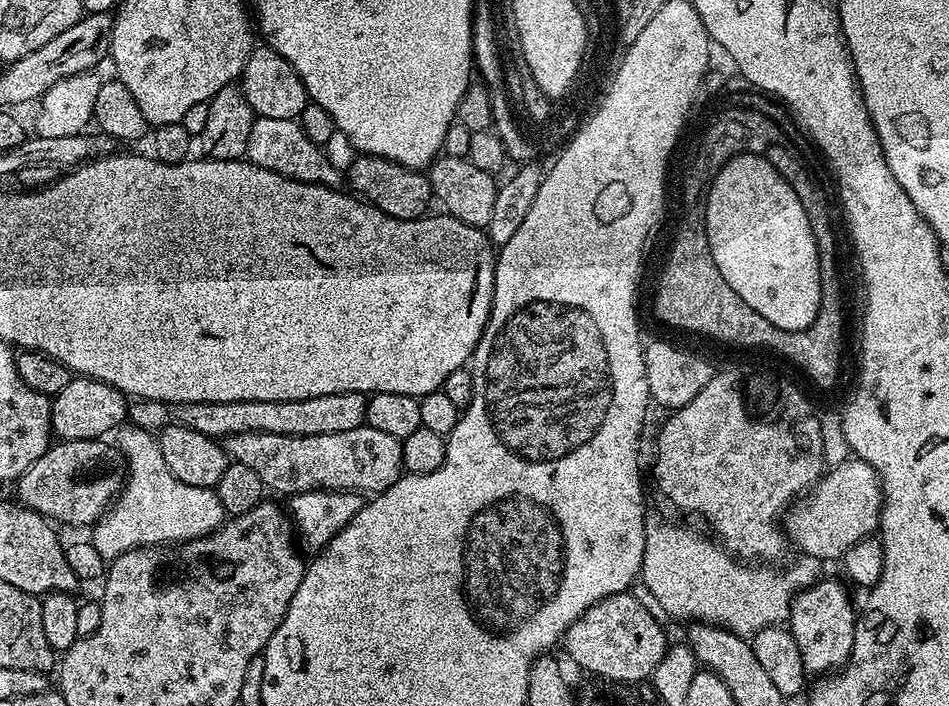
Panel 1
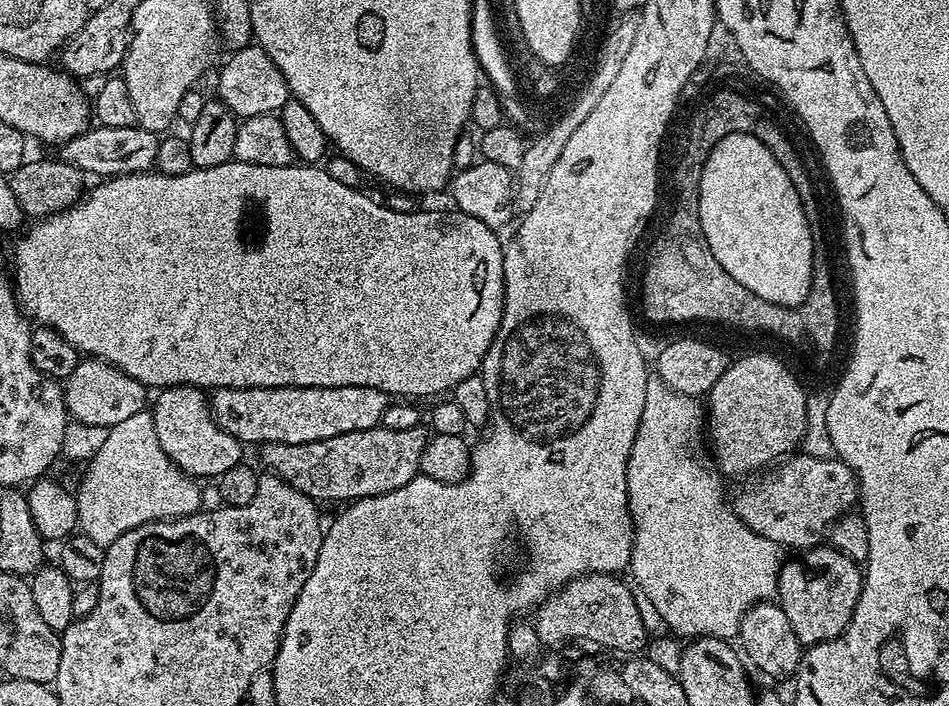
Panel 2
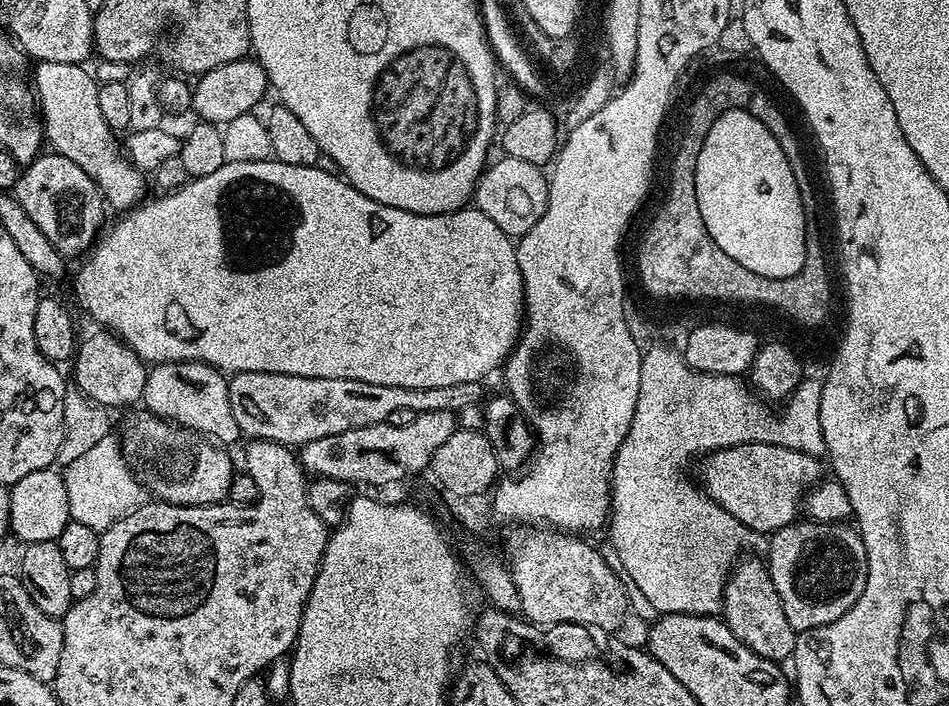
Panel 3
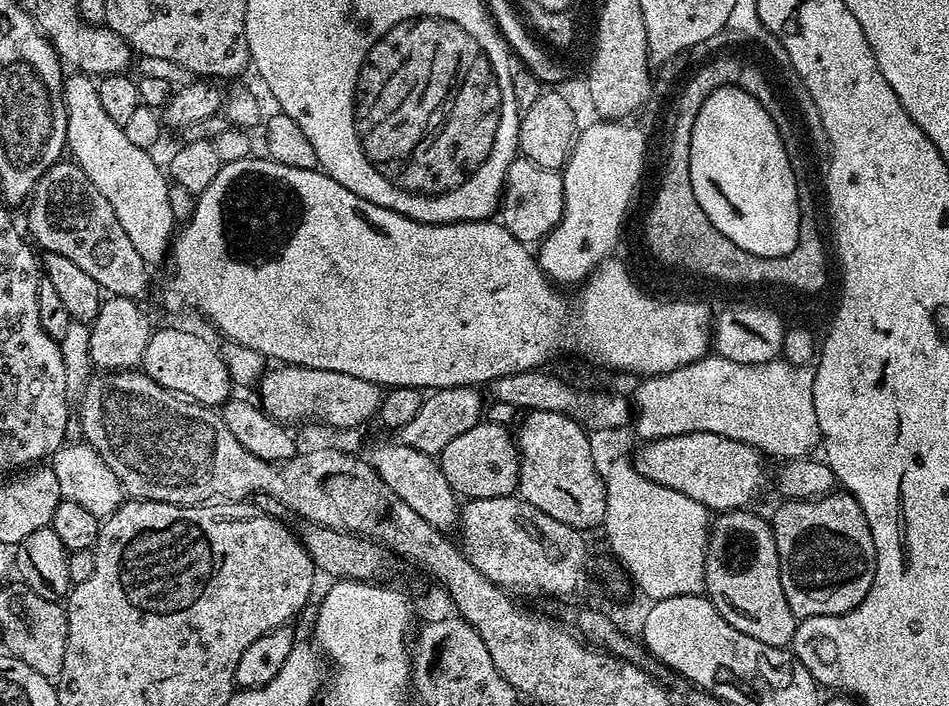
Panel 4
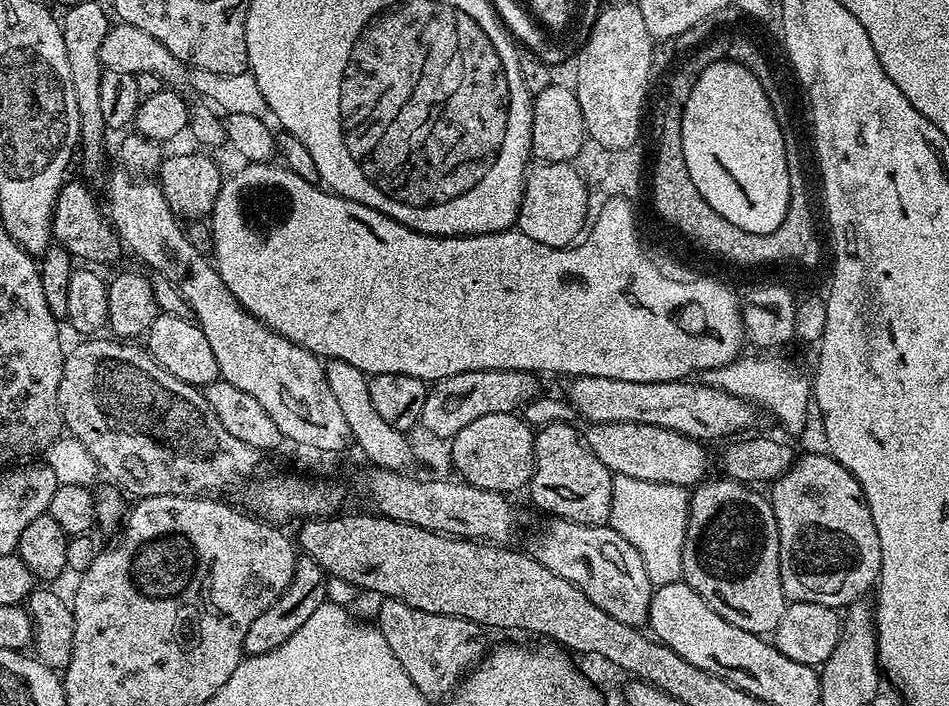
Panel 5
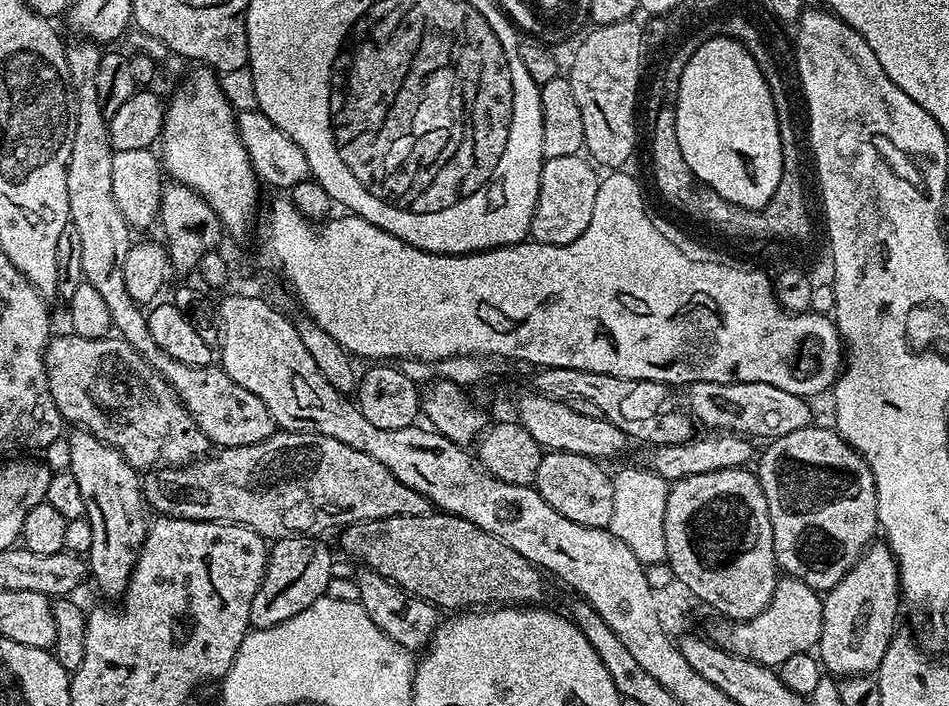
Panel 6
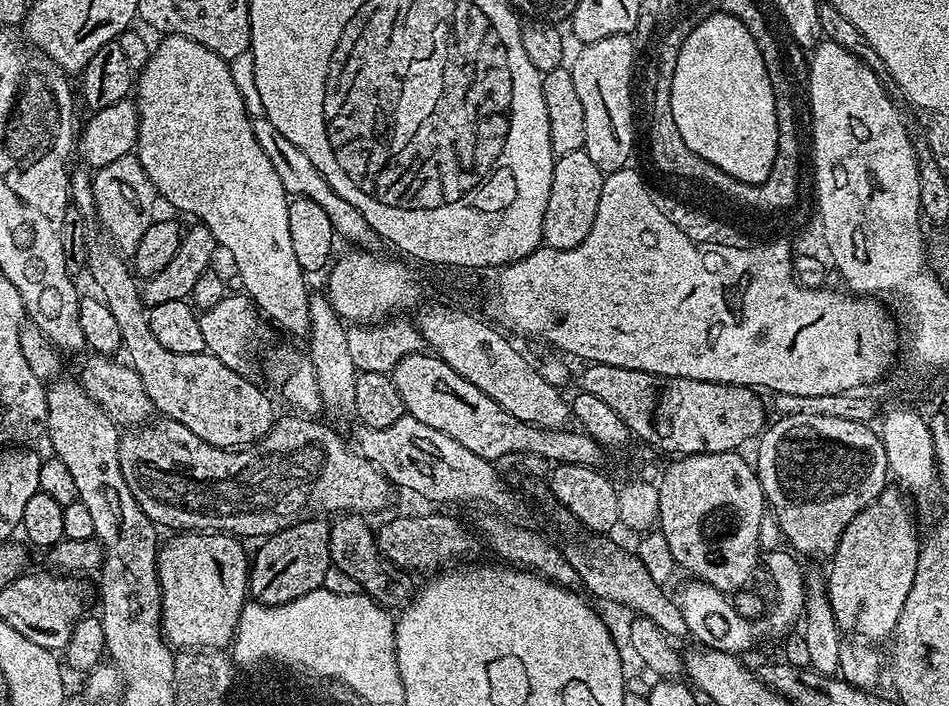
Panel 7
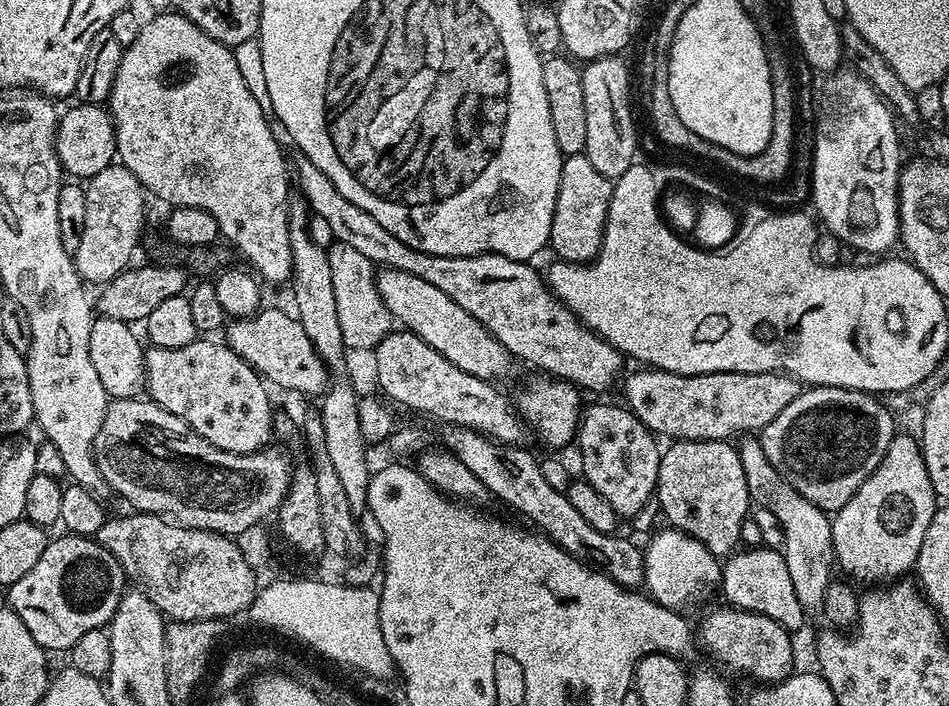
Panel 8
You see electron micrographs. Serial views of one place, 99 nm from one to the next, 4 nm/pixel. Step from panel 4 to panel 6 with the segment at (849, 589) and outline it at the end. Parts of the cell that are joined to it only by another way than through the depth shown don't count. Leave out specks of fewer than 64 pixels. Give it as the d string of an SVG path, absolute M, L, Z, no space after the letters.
M809 426L795 429L794 434L782 434L782 438L771 441L767 445L768 448L764 453L759 453L758 464L760 460L760 468L758 467L758 475L760 485L766 494L766 506L770 510L770 522L774 530L774 554L779 571L786 576L793 576L802 582L806 582L806 586L810 586L815 591L823 594L831 590L834 586L838 586L838 582L842 582L842 578L846 578L847 574L864 554L868 551L873 543L874 537L878 532L878 521L876 519L876 483L874 482L874 474L872 467L862 458L862 454L858 454L852 447L840 437L835 427L816 428Z

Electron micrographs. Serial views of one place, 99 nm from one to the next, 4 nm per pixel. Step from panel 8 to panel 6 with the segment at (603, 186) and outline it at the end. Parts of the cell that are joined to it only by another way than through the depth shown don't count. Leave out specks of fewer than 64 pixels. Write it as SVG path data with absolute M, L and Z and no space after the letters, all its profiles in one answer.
M580 154L545 160L530 233L531 239L535 243L549 244L550 246L569 244L574 242L574 238L582 235L586 226L590 226L590 218L594 218L594 202L601 182L601 177L596 176L595 170L597 171Z

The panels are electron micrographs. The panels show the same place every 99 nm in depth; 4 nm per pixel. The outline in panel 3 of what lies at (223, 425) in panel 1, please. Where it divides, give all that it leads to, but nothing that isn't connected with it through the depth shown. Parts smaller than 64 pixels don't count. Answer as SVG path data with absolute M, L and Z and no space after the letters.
M237 372L228 381L230 390L230 411L234 413L234 422L239 426L241 433L245 437L253 440L269 440L289 446L299 446L306 442L314 442L318 438L326 438L330 434L346 434L346 430L358 430L362 426L374 426L387 422L390 414L395 414L397 410L414 410L417 412L429 412L430 410L446 410L457 414L464 406L480 404L485 399L484 387L481 381L458 382L458 386L430 386L429 388L407 388L406 386L378 386L374 382L358 382L350 378L298 378L290 374L270 374L269 372Z

